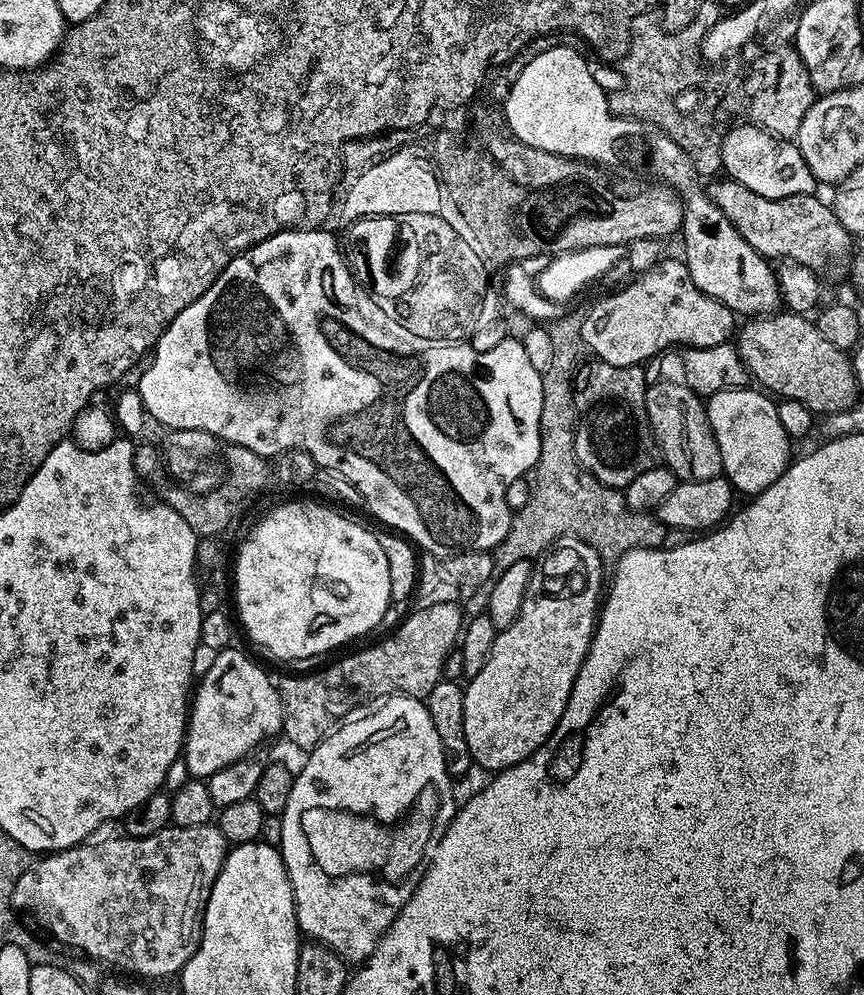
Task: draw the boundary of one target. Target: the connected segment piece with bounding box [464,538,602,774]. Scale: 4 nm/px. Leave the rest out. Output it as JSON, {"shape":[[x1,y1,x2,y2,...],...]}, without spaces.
{"shape":[[568,538,557,543,547,556,544,572,536,570,532,573,520,617,510,626,497,631,490,658,486,658,486,666,471,676,464,688,466,746,472,755,473,765,477,769,485,768,488,774,501,772,530,758,534,750,547,742,566,710,574,678,578,678,578,670,590,650,592,635,596,632,598,609,602,604,602,561,599,554,581,540]]}

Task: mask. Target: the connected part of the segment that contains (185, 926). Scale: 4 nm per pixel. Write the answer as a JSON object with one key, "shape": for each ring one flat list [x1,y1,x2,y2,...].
{"shape":[[215,823,203,824,202,826,186,826,177,828,169,826,162,829,158,834,149,836,121,835,121,840,100,840,85,842,76,845,75,848,67,848,61,852,41,855,29,863,28,869,14,882,12,891,12,907,21,913,33,912,40,919,40,924,48,932,53,932,64,944,72,948,81,948,85,957,99,962,101,965,113,964,116,968,125,968,126,971,136,971,140,976,152,976,151,978,172,978,179,973,186,962,198,950,200,936,204,932,204,907,208,905,210,890,218,878,218,874,224,865,224,858,230,851,230,845,221,834]]}

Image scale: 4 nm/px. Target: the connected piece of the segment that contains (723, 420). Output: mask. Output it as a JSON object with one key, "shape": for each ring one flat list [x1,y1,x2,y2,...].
{"shape":[[756,386,727,388,707,397,708,421,722,450,723,475,737,493,755,494,774,486,793,459,793,441,782,430,777,401]]}

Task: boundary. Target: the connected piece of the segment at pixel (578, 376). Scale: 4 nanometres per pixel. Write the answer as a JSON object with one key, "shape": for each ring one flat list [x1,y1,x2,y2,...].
{"shape":[[595,358,589,361,589,364,581,363,574,376,576,463,606,486,623,490,638,474,651,473,656,460,658,464,656,435,652,433,644,401,645,369,640,366,619,368]]}

